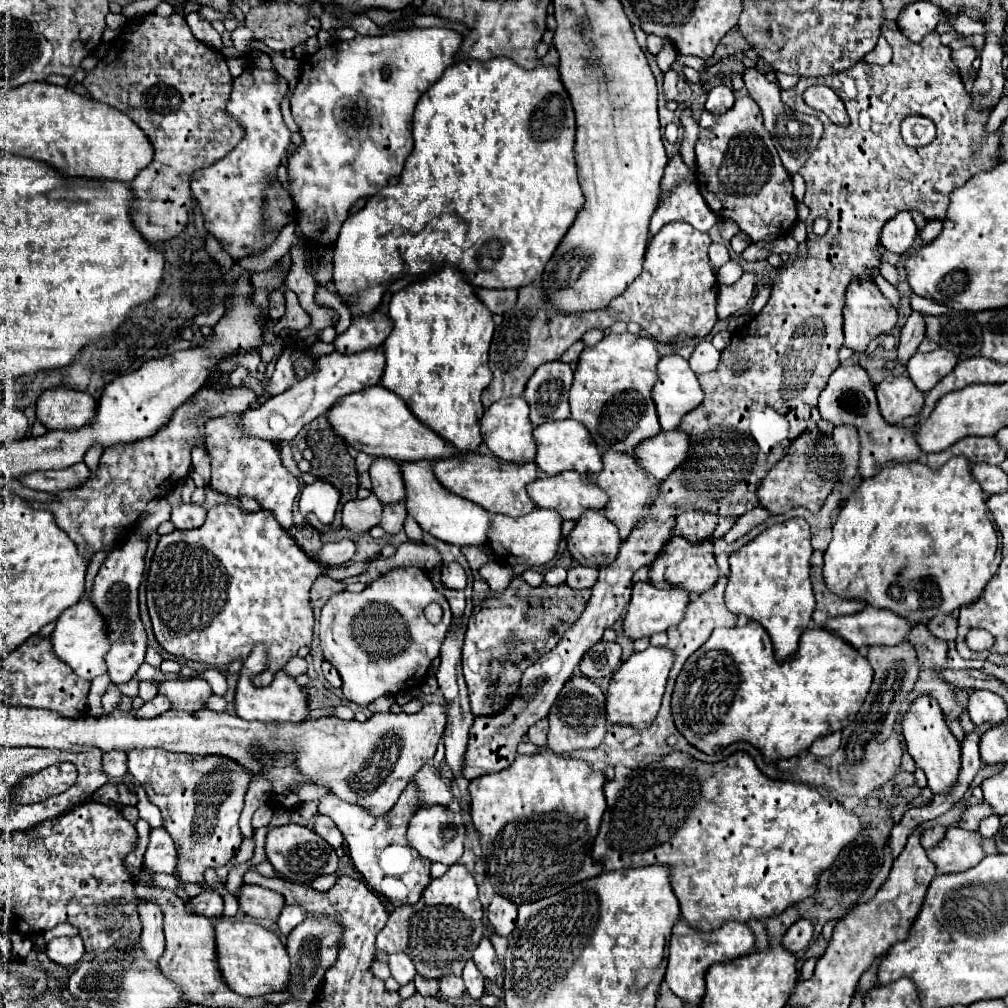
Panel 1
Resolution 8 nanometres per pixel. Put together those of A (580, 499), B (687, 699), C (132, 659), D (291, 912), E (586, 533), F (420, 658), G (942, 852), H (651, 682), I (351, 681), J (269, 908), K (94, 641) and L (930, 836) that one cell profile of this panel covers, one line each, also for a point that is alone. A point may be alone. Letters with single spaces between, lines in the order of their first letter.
A
B
C
D
E
F I
G
H
J
K
L

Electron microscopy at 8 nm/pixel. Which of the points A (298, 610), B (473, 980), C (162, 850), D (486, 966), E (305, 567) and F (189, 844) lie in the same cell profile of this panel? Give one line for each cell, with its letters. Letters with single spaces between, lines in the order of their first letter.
A E
B
C
D
F

